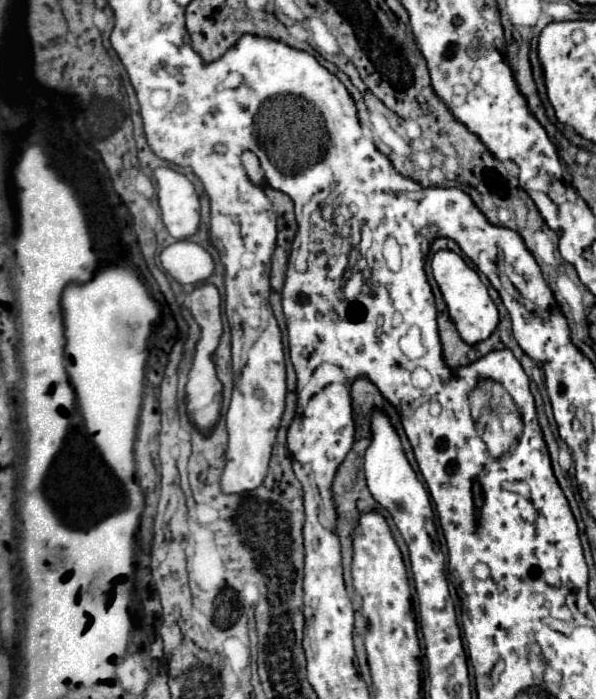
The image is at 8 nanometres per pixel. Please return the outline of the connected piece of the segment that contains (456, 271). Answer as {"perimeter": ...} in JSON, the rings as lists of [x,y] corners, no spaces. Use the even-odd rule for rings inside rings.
{"perimeter":[[[437,251],[433,255],[431,261],[431,269],[433,269],[433,277],[443,293],[443,299],[447,303],[449,315],[459,331],[459,335],[465,339],[465,343],[475,345],[483,339],[487,339],[493,329],[499,323],[499,311],[495,307],[495,303],[491,301],[487,287],[483,285],[483,281],[479,279],[477,271],[473,271],[457,253],[453,251]]]}

